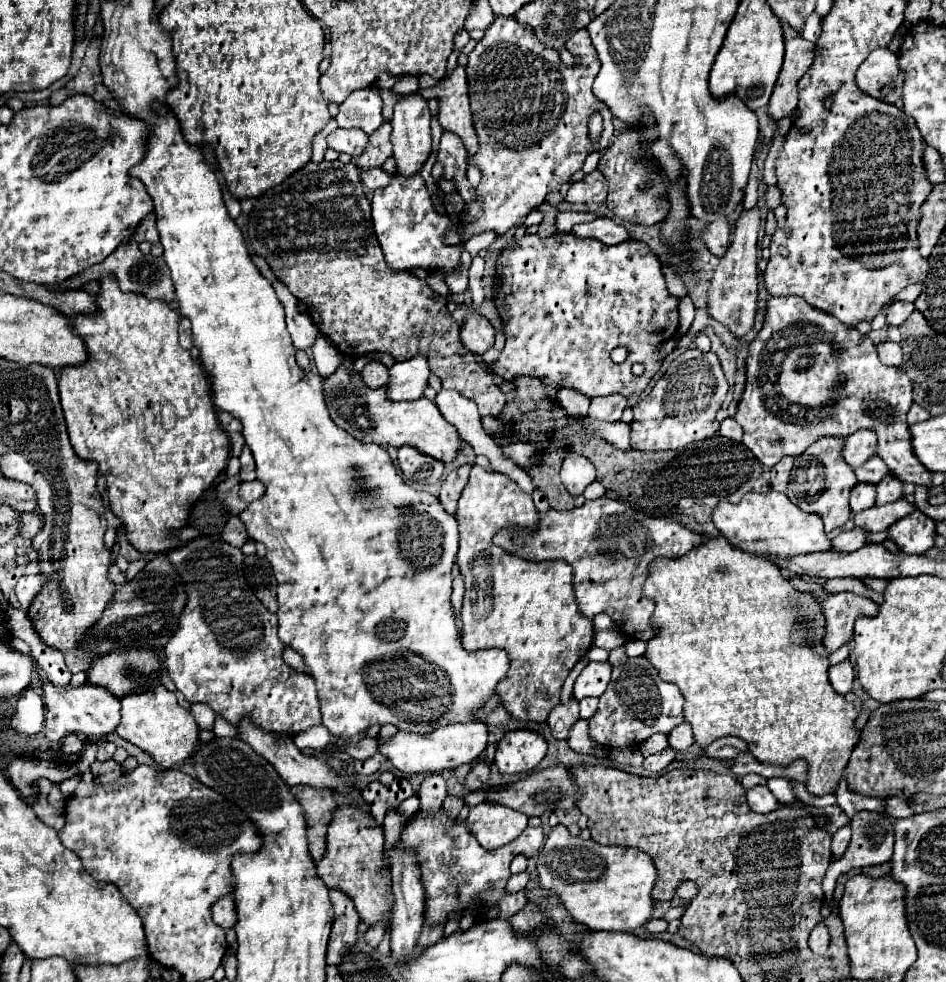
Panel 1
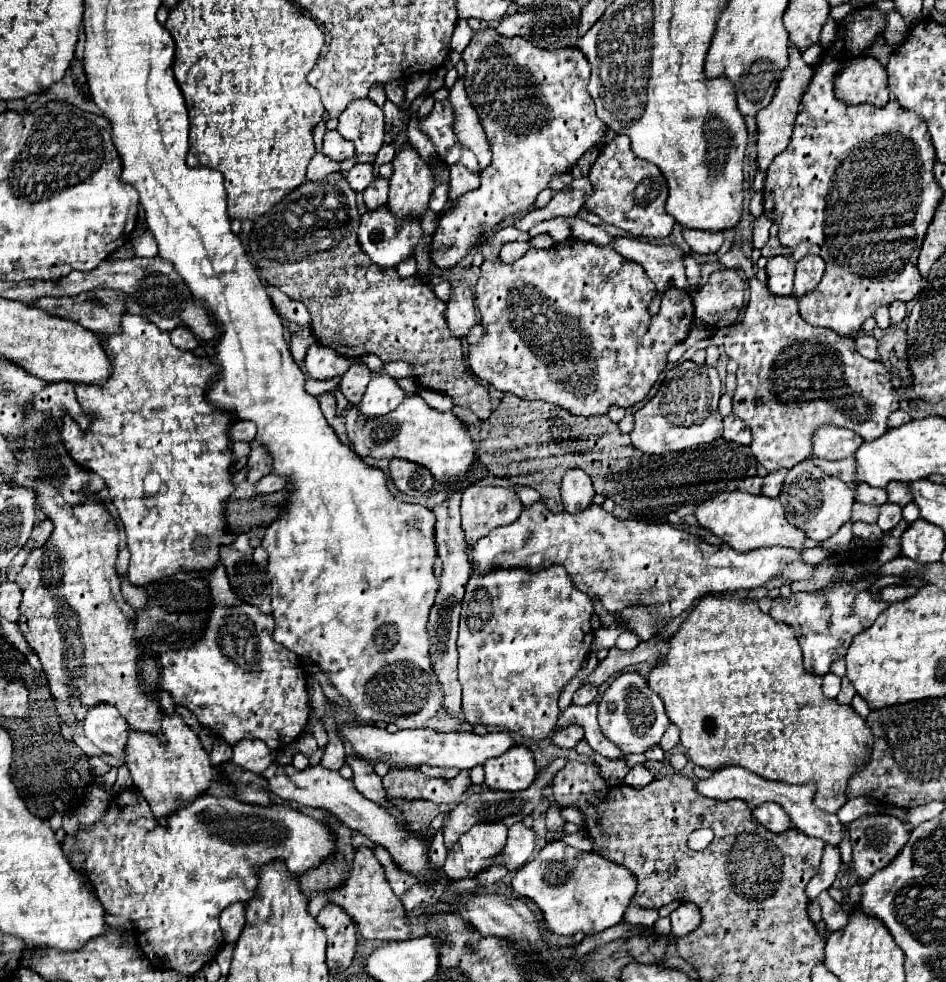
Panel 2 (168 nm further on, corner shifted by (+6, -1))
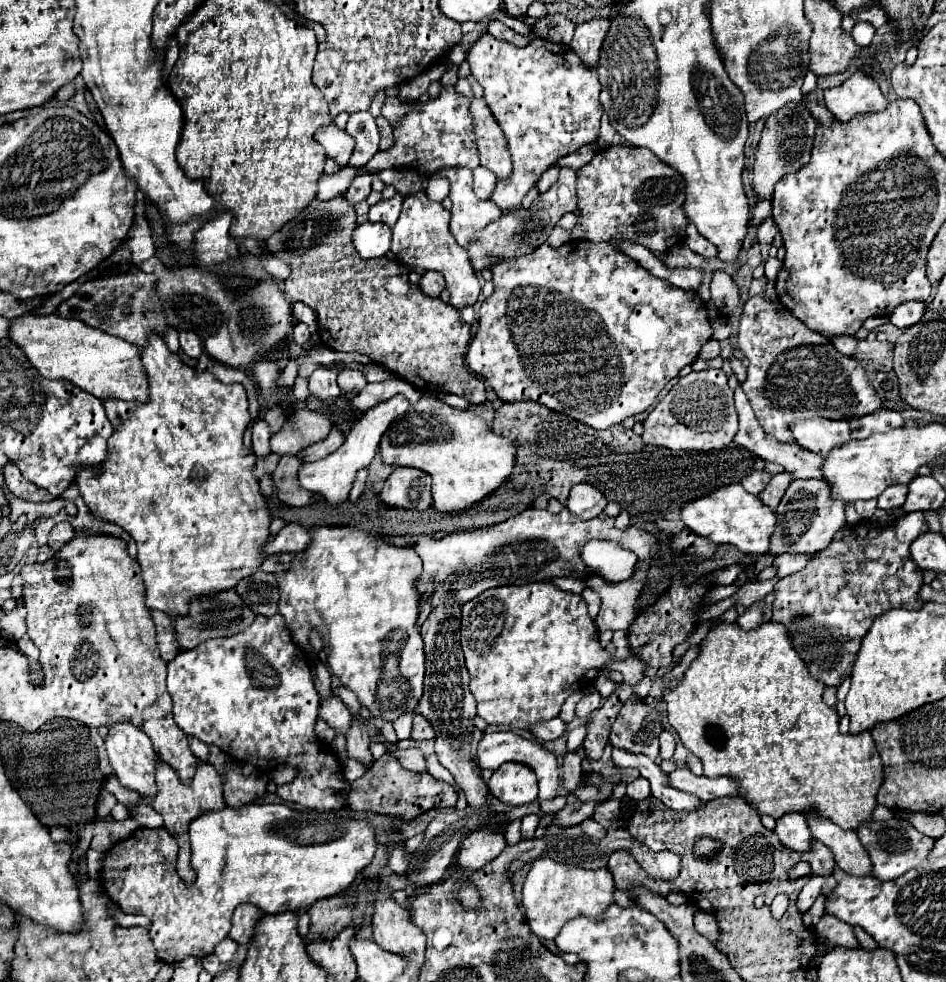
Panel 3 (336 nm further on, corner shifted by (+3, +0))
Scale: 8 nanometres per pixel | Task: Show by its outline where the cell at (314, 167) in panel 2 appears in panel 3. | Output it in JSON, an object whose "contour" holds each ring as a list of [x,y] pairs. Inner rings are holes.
{"contour":[[[340,167],[336,173],[322,173],[318,181],[318,199],[334,199],[336,195],[344,193],[354,177],[358,175],[358,167]]]}

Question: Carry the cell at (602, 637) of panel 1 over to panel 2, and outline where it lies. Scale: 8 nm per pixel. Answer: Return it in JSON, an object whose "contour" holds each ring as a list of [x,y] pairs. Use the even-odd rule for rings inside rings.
{"contour":[[[623,632],[619,638],[617,638],[617,648],[621,648],[621,650],[633,650],[637,644],[639,644],[641,640],[639,640],[639,636],[635,636],[633,632]]]}

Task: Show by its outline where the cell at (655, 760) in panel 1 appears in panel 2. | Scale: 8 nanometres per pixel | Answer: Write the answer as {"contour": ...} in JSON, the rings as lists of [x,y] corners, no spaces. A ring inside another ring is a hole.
{"contour":[[[637,764],[637,766],[633,766],[633,768],[629,770],[629,774],[625,776],[623,784],[625,784],[625,786],[631,786],[631,788],[645,788],[647,784],[653,782],[653,778],[655,778],[655,776],[653,776],[645,766]]]}

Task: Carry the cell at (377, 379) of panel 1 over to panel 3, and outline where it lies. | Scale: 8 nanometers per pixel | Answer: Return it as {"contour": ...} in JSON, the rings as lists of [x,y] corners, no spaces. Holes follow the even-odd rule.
{"contour":[[[344,369],[338,375],[338,385],[340,385],[342,393],[360,393],[368,385],[368,381],[366,381],[366,377],[364,377],[362,371]]]}

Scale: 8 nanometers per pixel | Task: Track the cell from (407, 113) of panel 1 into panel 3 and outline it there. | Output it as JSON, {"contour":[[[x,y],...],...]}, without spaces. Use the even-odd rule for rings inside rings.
{"contour":[[[426,191],[406,195],[400,217],[392,227],[392,253],[400,263],[408,267],[440,271],[450,291],[450,305],[454,309],[464,309],[476,303],[480,295],[480,281],[474,275],[468,253],[452,239],[448,223],[450,223],[450,211],[446,211],[440,203],[434,203],[426,195]]]}

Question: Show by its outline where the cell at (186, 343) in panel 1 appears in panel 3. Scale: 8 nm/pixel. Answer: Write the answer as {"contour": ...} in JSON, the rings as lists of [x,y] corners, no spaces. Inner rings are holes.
{"contour":[[[182,331],[180,333],[180,351],[186,353],[188,357],[198,357],[202,353],[202,341],[198,339],[196,333]]]}

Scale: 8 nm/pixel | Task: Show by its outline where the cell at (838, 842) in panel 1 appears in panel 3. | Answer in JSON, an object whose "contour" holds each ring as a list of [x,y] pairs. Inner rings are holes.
{"contour":[[[810,875],[808,877],[808,883],[804,885],[804,889],[800,891],[800,897],[798,897],[798,911],[800,913],[804,913],[812,907],[812,903],[816,901],[816,897],[822,891],[822,885],[824,885],[826,879],[828,877],[824,877],[824,875]]]}

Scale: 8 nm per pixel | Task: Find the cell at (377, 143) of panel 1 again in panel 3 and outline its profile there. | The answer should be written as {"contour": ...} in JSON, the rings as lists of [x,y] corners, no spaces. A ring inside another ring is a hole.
{"contour":[[[370,173],[358,175],[358,177],[352,181],[352,185],[348,187],[348,191],[346,191],[346,197],[350,199],[350,203],[360,203],[360,201],[364,201],[364,199],[370,195],[370,191],[372,191],[370,183],[372,183],[372,175],[370,175]]]}

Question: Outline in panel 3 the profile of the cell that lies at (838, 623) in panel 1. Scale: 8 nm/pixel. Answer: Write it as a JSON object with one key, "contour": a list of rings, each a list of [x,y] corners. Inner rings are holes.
{"contour":[[[906,513],[904,517],[896,519],[890,525],[878,525],[878,523],[860,523],[860,525],[844,525],[832,539],[832,543],[820,551],[810,565],[806,565],[802,571],[788,575],[780,579],[774,585],[774,615],[772,619],[782,623],[788,629],[788,635],[792,639],[794,649],[800,653],[800,657],[806,661],[810,675],[824,685],[838,687],[852,669],[852,663],[856,659],[856,653],[860,649],[860,641],[870,629],[872,621],[886,613],[888,609],[902,607],[902,609],[920,609],[922,603],[918,601],[918,589],[922,585],[922,569],[912,561],[910,557],[910,543],[920,535],[926,533],[928,525],[924,521],[924,513]],[[902,567],[902,593],[900,589],[894,593],[888,593],[884,589],[884,579],[896,575]]]}

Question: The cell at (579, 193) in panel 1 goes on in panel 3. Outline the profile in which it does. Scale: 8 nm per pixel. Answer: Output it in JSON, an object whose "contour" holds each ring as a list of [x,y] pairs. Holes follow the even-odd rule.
{"contour":[[[560,169],[558,181],[546,193],[540,193],[540,197],[534,201],[534,205],[530,209],[508,211],[498,221],[490,223],[484,231],[480,231],[480,235],[476,237],[476,241],[472,243],[472,247],[468,249],[468,257],[472,261],[472,267],[476,271],[480,271],[484,267],[490,267],[494,263],[494,259],[508,259],[508,257],[530,253],[538,245],[546,243],[546,237],[554,229],[556,221],[564,213],[576,211],[576,207],[578,207],[576,171],[572,171],[572,169]]]}

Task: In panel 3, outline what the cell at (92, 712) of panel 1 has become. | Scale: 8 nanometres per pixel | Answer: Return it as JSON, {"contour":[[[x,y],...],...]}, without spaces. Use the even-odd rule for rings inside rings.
{"contour":[[[122,721],[122,723],[116,723],[116,725],[108,727],[108,735],[104,739],[104,745],[106,745],[106,751],[108,751],[110,765],[114,767],[114,773],[120,779],[120,783],[128,789],[138,791],[140,795],[150,795],[152,797],[156,793],[156,783],[154,783],[156,753],[152,749],[150,737],[142,729],[132,727],[132,723]]]}

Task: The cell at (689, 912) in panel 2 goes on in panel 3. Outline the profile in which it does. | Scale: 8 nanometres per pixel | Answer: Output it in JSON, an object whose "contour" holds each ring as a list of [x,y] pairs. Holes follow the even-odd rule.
{"contour":[[[706,911],[696,913],[696,917],[694,917],[694,927],[696,927],[696,931],[698,931],[700,935],[708,937],[712,943],[718,939],[718,923],[716,923],[716,919],[714,919],[712,913],[706,913]]]}

